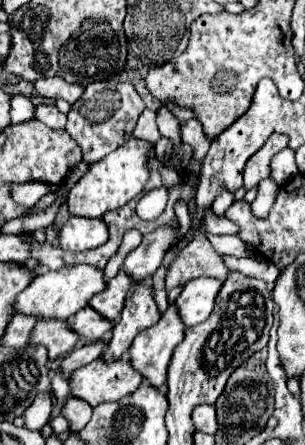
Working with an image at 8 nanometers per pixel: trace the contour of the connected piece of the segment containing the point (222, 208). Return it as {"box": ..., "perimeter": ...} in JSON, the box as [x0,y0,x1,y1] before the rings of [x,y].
{"box":[212,189,234,216],"perimeter":[[[223,189],[219,196],[215,199],[212,205],[212,210],[217,216],[224,215],[233,202],[234,193]]]}

